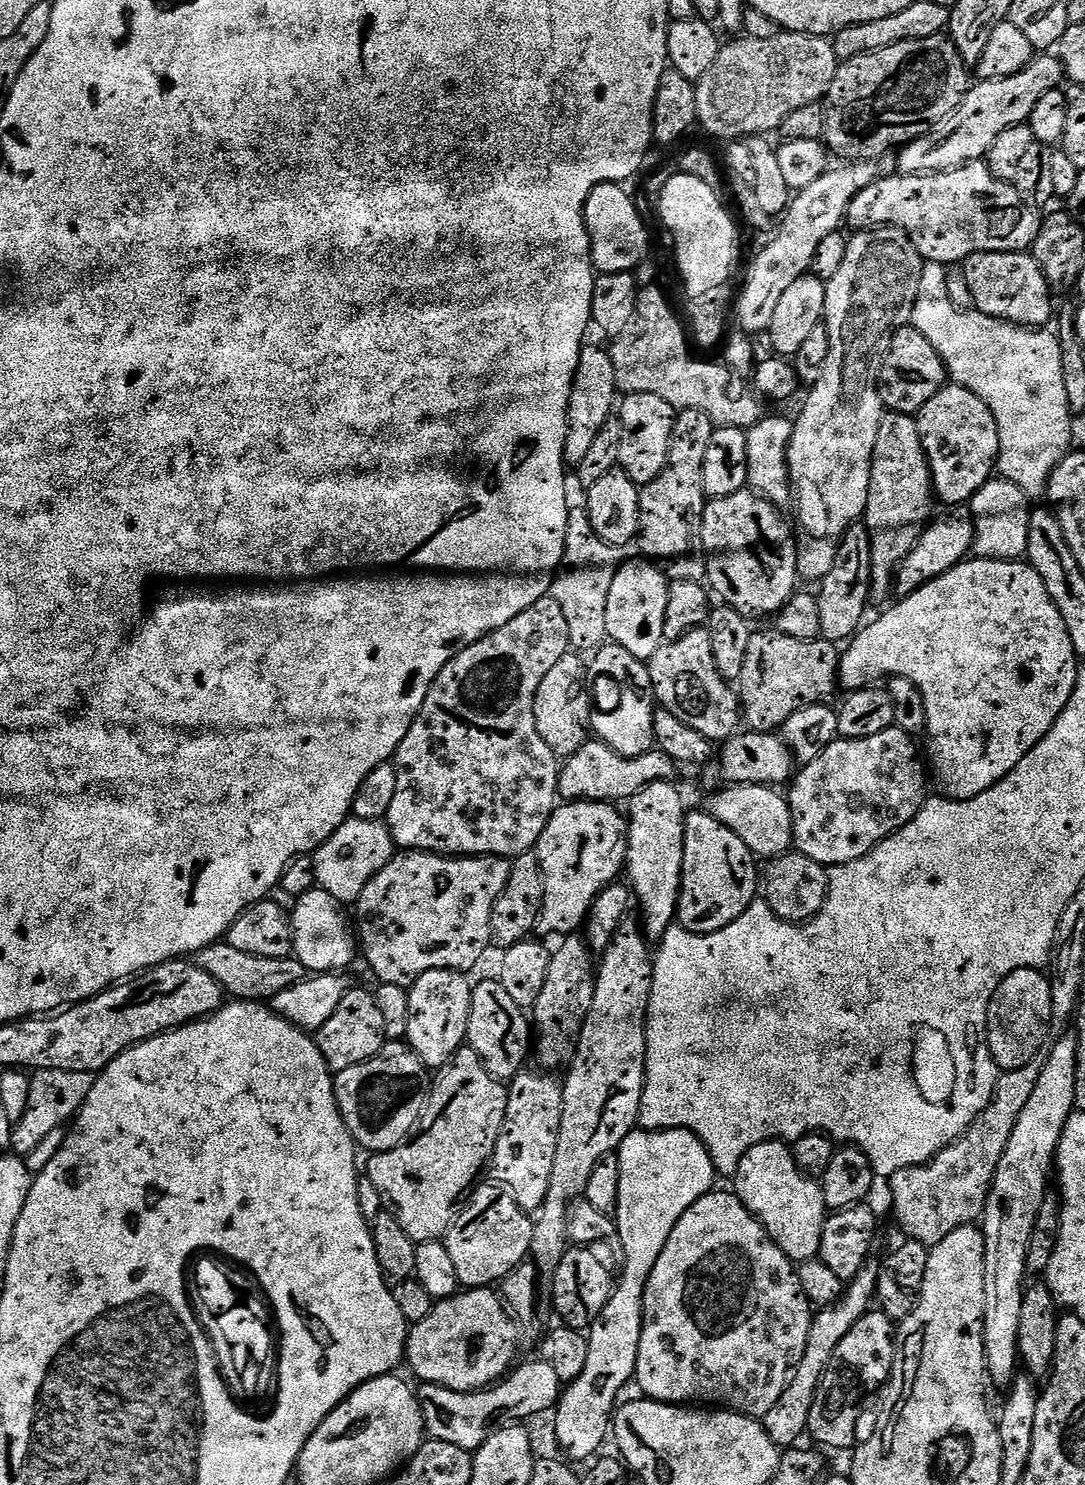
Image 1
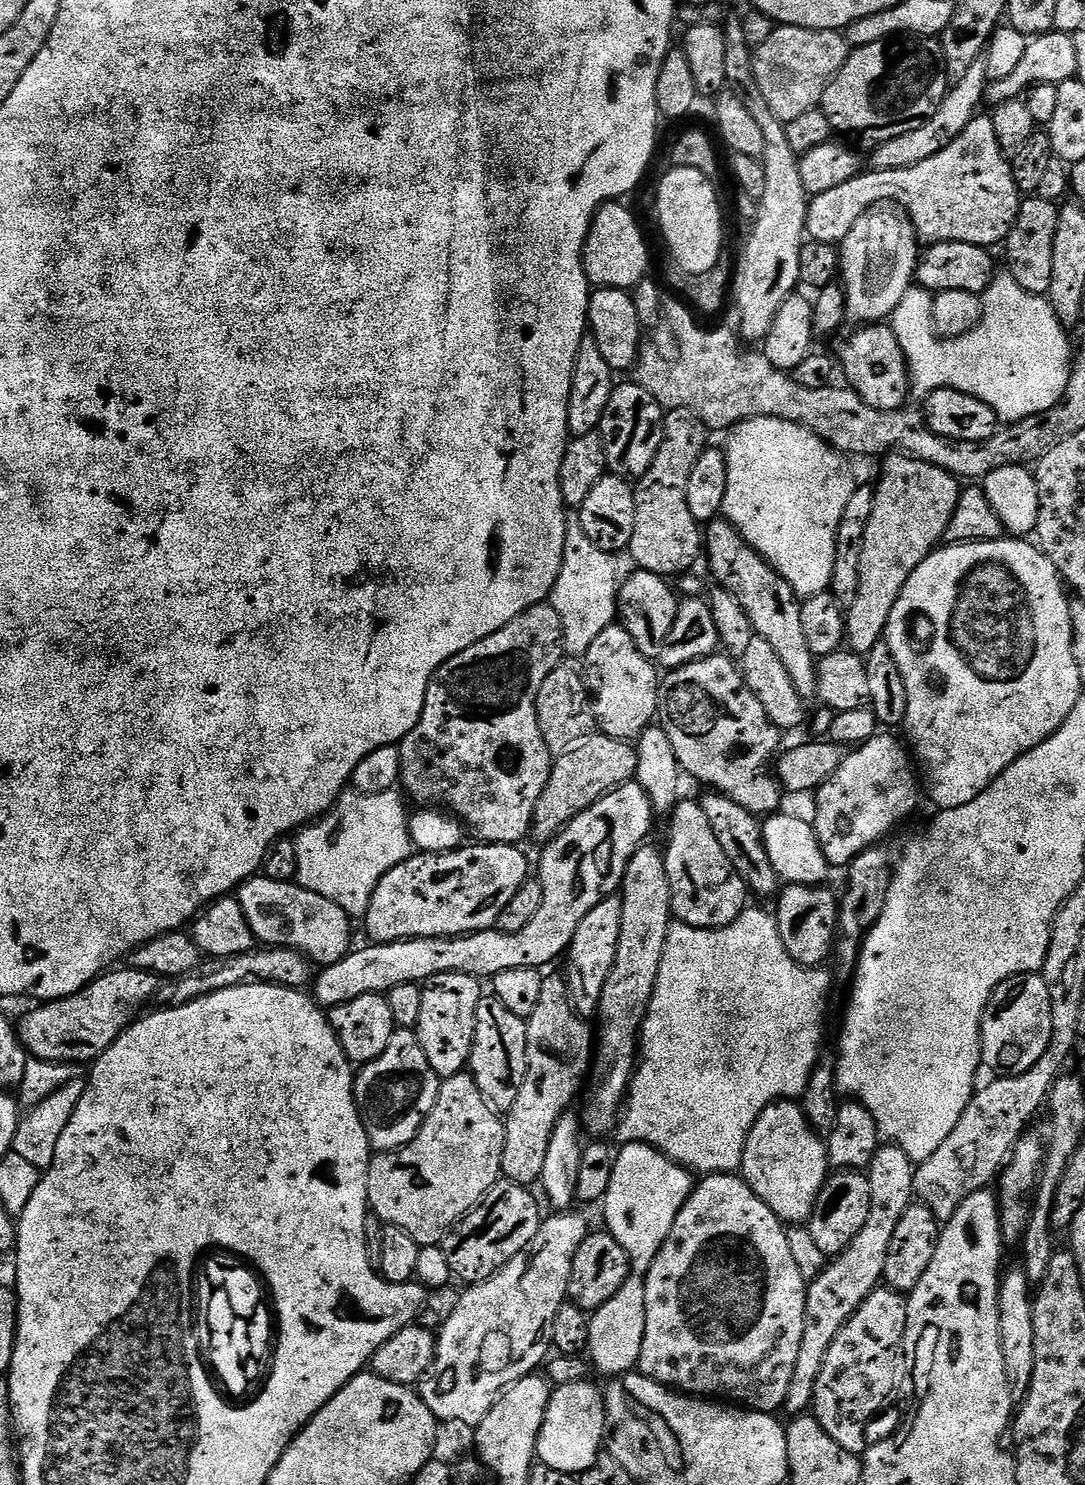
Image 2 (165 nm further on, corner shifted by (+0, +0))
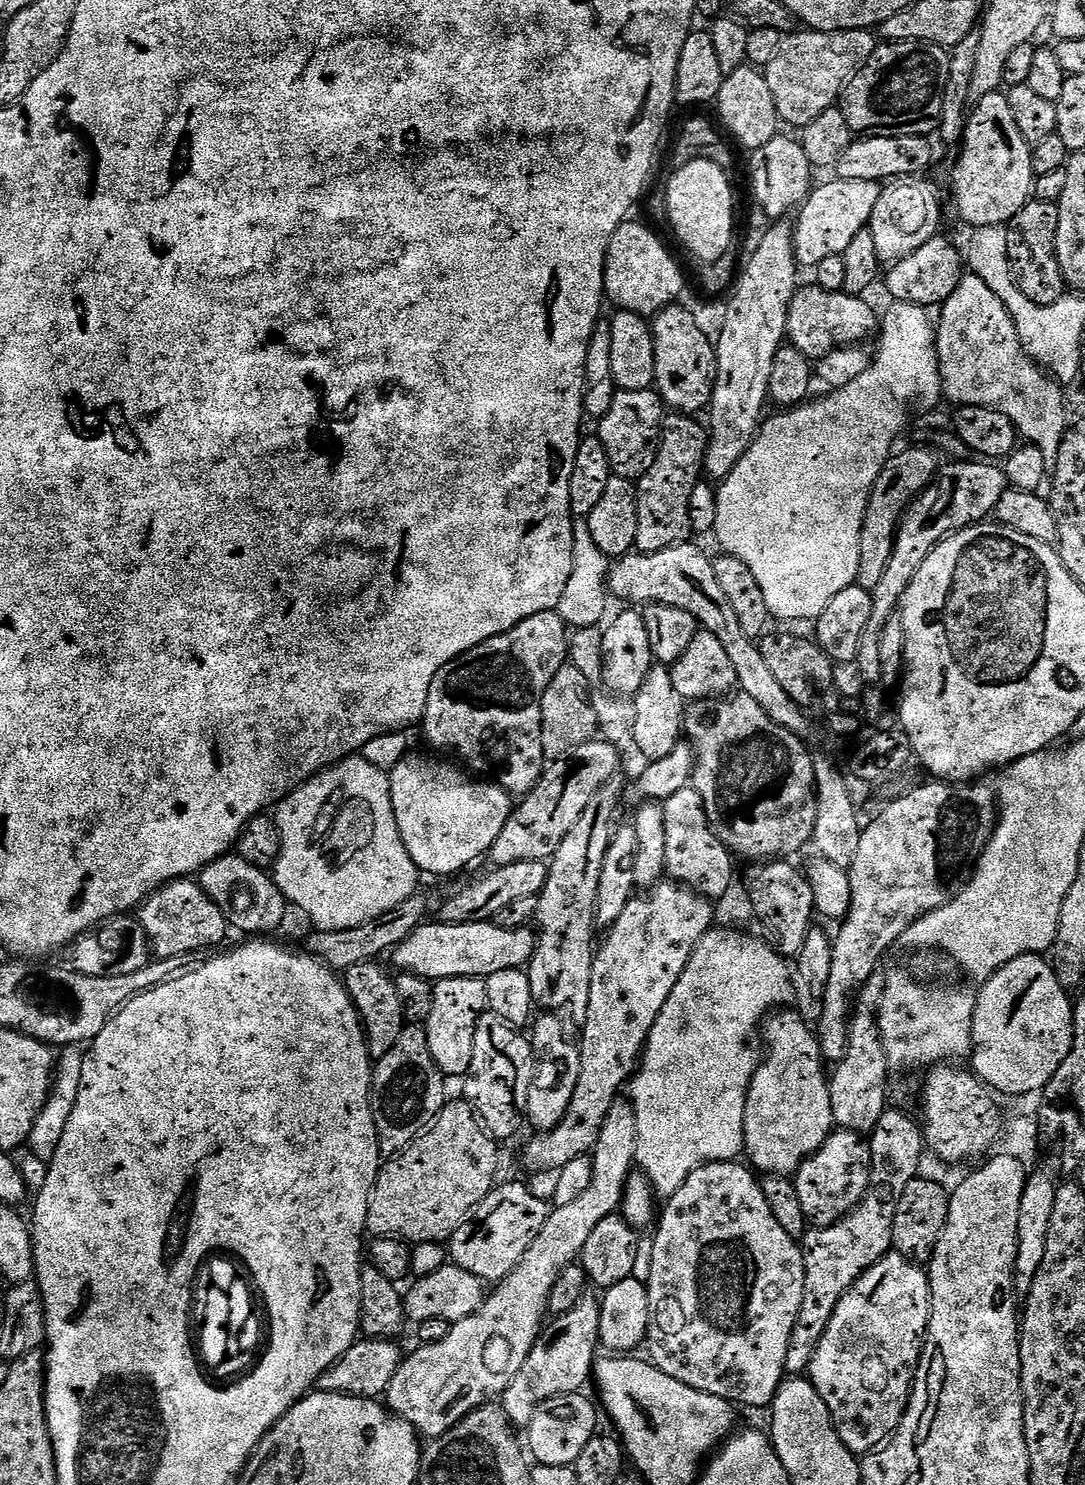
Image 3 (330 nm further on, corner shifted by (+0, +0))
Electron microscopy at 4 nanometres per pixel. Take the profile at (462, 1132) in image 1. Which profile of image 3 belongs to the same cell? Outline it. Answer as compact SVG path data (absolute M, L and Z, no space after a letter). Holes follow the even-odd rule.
M457 1098L457 1100L449 1099L447 1103L445 1103L443 1110L428 1123L428 1127L425 1128L424 1131L408 1145L408 1147L395 1153L395 1155L389 1159L392 1160L389 1164L387 1161L387 1163L381 1167L380 1172L376 1176L374 1186L372 1187L370 1198L368 1199L367 1231L369 1233L372 1232L371 1235L373 1237L394 1236L396 1239L405 1241L412 1246L422 1243L436 1243L443 1245L445 1242L451 1241L452 1235L458 1230L460 1223L471 1216L472 1210L482 1203L486 1198L486 1194L491 1192L494 1185L497 1183L498 1177L496 1177L496 1163L500 1160L500 1152L496 1147L498 1147L497 1141L488 1135L487 1128L480 1123L472 1105L463 1098Z

